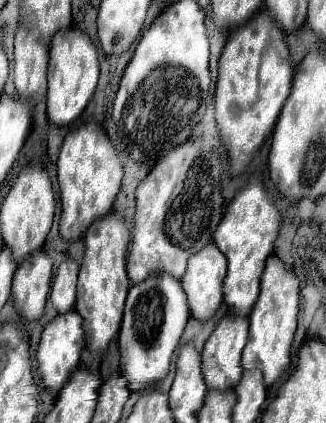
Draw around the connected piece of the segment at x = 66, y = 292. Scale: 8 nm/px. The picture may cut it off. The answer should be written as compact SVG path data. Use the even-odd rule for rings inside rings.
M65 259L59 263L53 285L51 285L51 303L59 313L73 309L75 305L75 285L77 285L79 263L73 259Z

